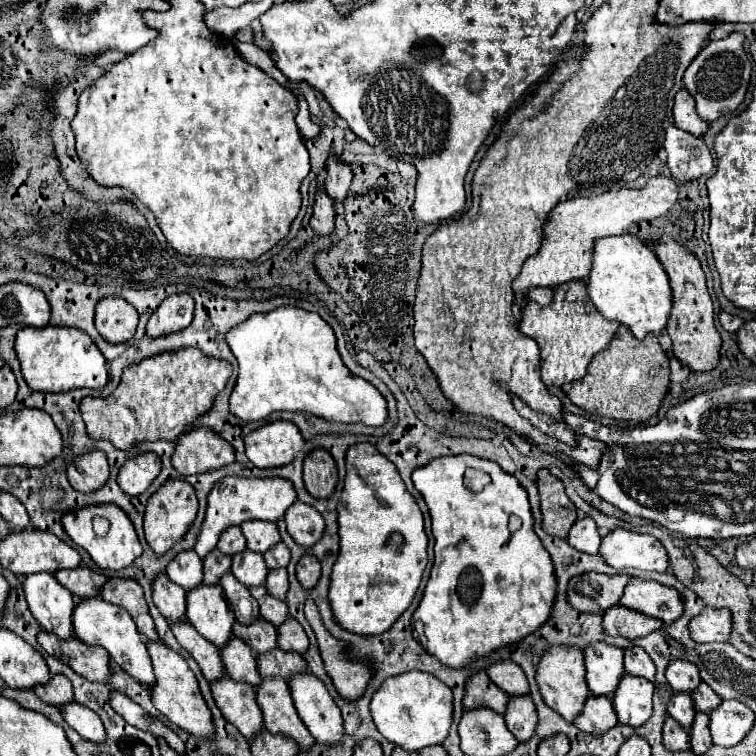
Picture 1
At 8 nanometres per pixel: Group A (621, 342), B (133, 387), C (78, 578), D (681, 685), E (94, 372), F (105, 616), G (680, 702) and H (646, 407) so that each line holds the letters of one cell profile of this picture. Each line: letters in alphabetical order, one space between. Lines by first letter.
A H
B
C
D
E
F
G

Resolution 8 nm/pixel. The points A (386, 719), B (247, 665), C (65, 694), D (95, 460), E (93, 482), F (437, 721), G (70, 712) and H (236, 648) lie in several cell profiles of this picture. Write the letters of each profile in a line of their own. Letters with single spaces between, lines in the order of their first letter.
A F
B H
C
D E
G

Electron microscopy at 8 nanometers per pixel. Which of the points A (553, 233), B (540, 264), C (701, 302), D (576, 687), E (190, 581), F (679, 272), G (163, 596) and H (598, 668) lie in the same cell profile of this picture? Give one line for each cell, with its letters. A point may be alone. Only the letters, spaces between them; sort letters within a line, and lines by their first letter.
A B
C F
D
E
G
H

